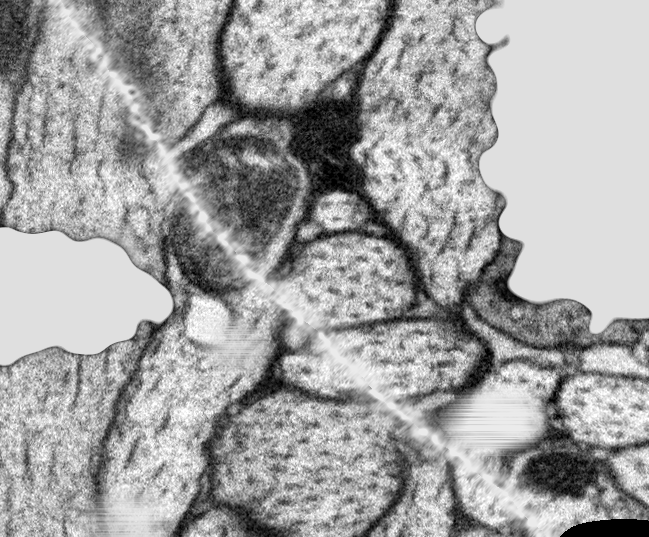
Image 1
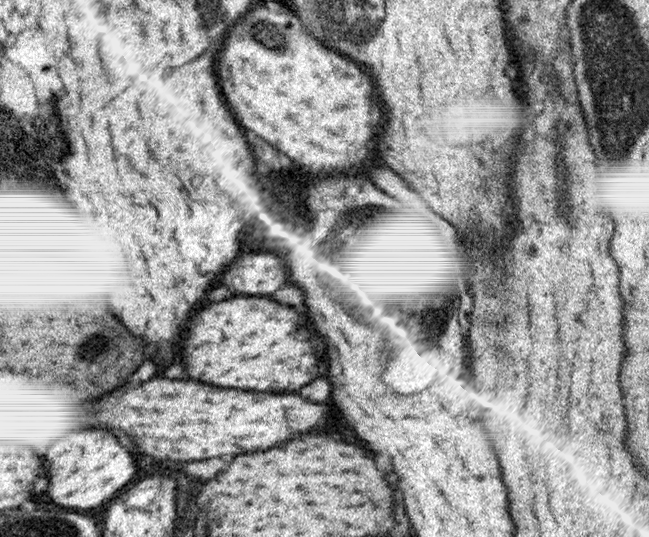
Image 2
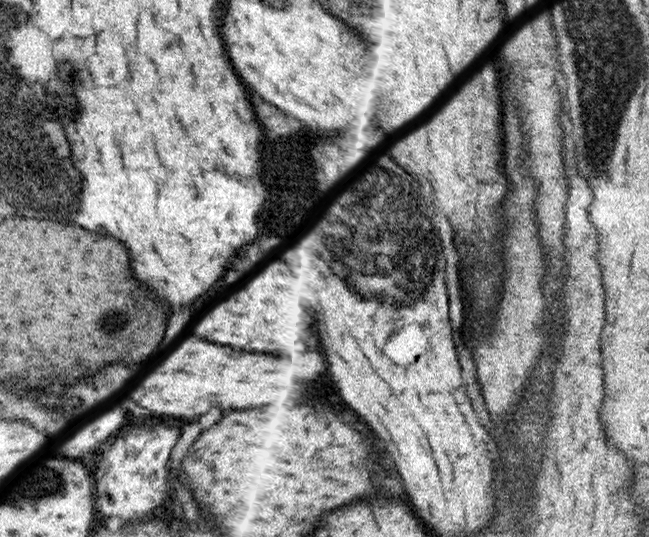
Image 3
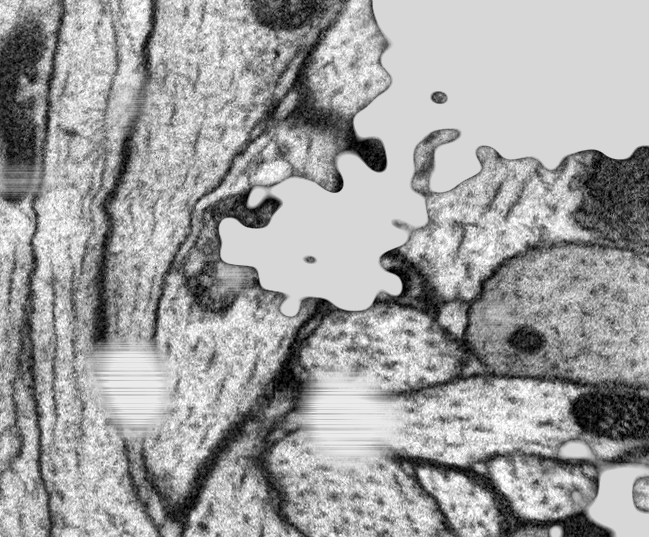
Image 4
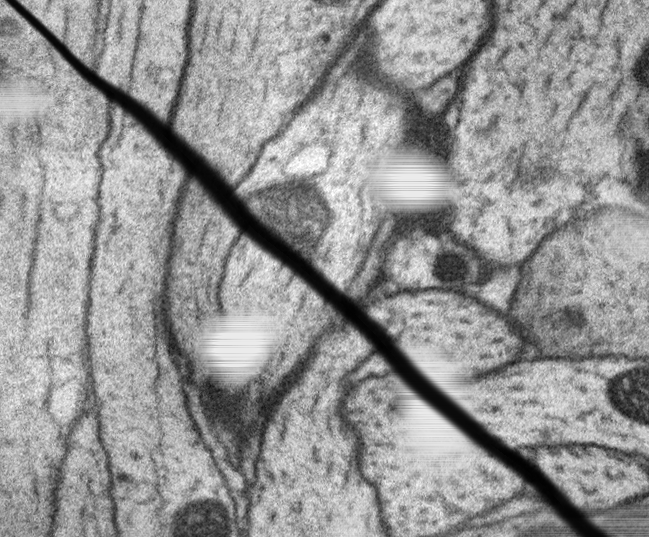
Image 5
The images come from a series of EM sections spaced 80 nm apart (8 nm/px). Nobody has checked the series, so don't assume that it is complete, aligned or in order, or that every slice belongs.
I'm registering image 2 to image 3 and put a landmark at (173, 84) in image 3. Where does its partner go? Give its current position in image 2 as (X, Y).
(160, 106)

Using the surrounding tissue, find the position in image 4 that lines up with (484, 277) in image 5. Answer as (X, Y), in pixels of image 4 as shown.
(439, 296)

